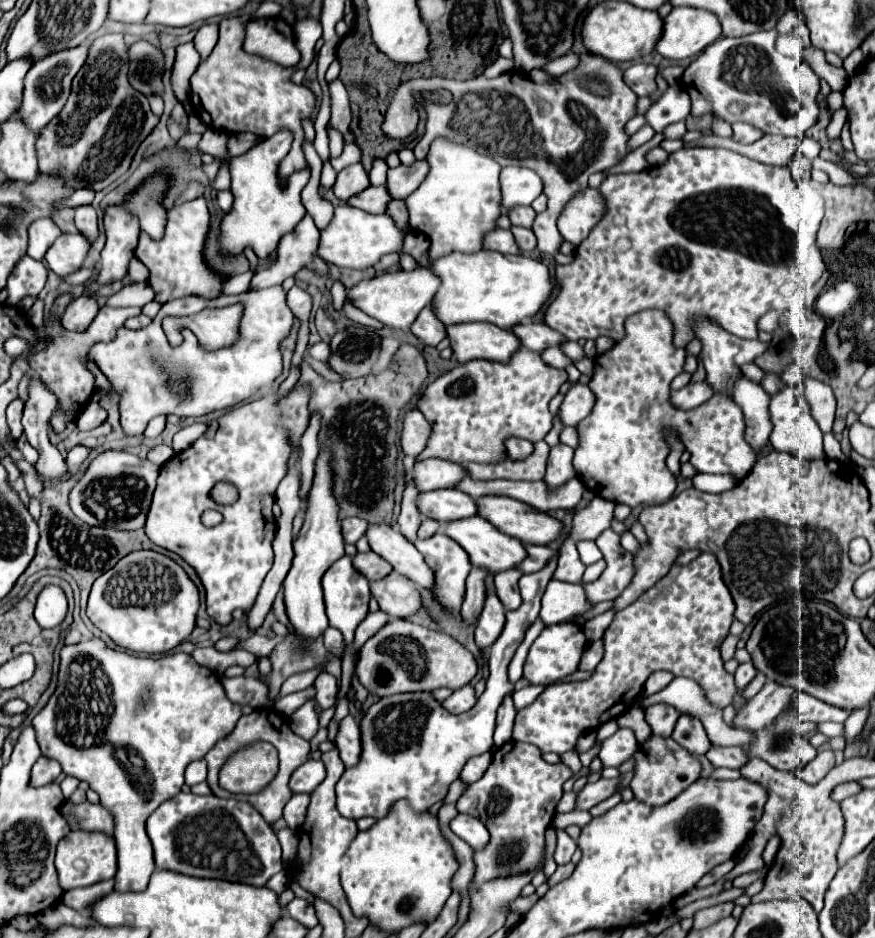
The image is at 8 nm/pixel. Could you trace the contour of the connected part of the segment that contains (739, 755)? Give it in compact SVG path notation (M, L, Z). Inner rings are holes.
M711 746L711 750L705 756L709 758L709 762L713 766L723 766L723 768L731 768L731 770L743 768L743 764L747 764L747 760L749 760L747 750L739 748L739 746L731 746L731 748Z

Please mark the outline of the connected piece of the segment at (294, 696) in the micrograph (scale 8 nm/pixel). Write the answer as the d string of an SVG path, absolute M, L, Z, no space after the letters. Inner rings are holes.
M309 686L303 691L295 692L278 699L274 704L274 708L286 716L291 716L295 710L301 707L307 700L314 698L315 694L315 688Z

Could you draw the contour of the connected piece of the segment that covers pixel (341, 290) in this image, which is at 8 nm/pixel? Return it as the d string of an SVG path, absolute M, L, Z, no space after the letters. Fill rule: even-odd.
M335 282L333 288L331 288L331 294L333 294L333 306L339 314L343 314L343 302L345 302L345 286L341 282Z

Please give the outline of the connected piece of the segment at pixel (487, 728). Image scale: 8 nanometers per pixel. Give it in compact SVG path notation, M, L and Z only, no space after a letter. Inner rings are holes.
M551 560L551 564L545 564L543 570L535 572L535 574L521 576L519 588L521 588L521 596L523 596L523 606L515 612L507 612L505 628L503 628L499 640L489 648L489 678L487 678L485 692L481 694L481 698L477 700L477 704L469 712L463 712L461 716L453 716L447 710L443 710L443 706L429 692L409 692L409 694L387 696L387 698L381 698L379 702L375 702L365 712L365 716L361 718L361 734L363 734L361 762L355 768L347 768L337 784L337 808L342 816L353 820L369 816L379 820L379 818L389 814L391 806L397 800L403 800L403 798L409 800L409 804L415 812L425 812L435 802L445 798L449 784L459 778L461 768L465 766L465 762L471 756L479 756L479 754L489 752L493 748L497 708L501 706L503 698L513 690L513 684L507 678L507 666L509 666L515 650L523 642L525 630L539 616L539 602L541 602L545 586L551 580L555 568L557 568L557 560Z

